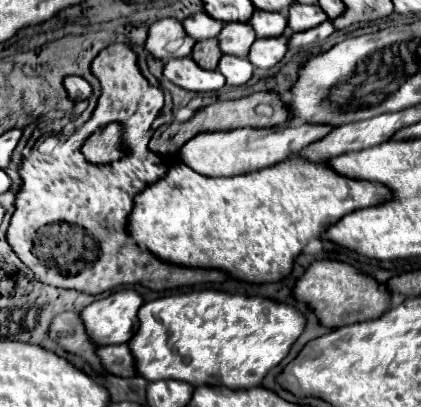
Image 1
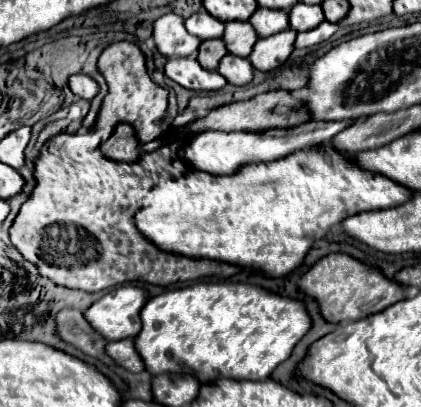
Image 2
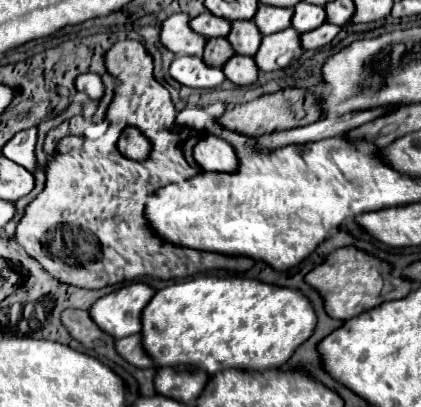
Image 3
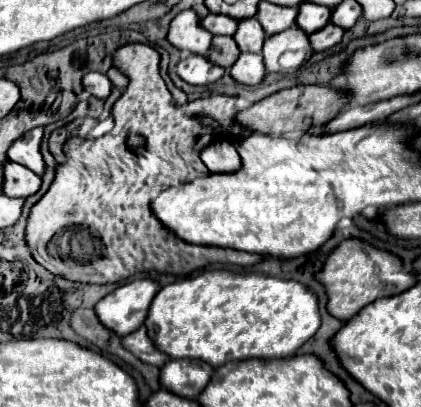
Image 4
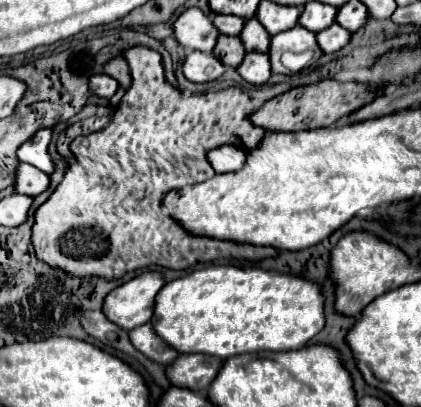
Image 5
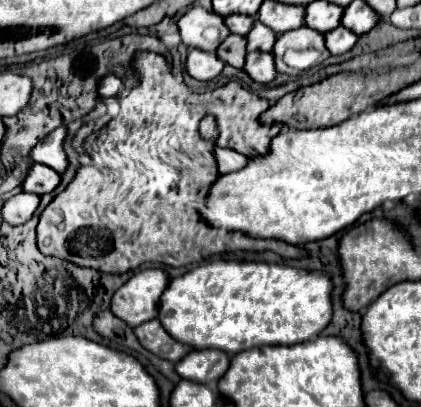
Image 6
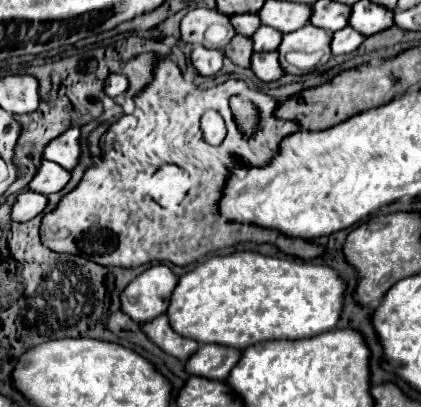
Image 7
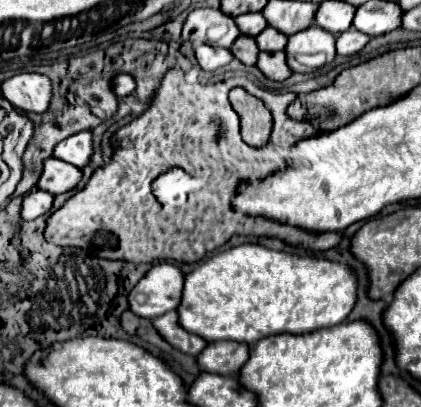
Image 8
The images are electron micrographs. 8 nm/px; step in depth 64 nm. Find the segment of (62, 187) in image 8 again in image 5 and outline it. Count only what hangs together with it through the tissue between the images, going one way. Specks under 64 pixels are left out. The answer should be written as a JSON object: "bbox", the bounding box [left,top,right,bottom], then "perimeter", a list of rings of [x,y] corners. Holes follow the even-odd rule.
{"bbox":[16,164,50,196],"perimeter":[[[20,164],[16,172],[16,194],[26,196],[38,196],[50,186],[50,174],[40,172],[38,168],[32,168],[30,164]]]}

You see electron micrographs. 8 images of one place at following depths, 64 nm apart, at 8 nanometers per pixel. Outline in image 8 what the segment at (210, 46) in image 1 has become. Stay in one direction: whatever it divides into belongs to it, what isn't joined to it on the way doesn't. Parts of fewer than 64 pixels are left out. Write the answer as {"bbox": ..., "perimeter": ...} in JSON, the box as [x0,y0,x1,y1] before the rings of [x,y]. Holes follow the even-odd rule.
{"bbox":[232,36,260,66],"perimeter":[[[240,36],[240,40],[236,40],[234,46],[232,46],[232,54],[240,62],[244,62],[248,66],[254,66],[256,56],[260,54],[260,50],[258,50],[258,44],[256,44],[256,40],[252,36]]]}

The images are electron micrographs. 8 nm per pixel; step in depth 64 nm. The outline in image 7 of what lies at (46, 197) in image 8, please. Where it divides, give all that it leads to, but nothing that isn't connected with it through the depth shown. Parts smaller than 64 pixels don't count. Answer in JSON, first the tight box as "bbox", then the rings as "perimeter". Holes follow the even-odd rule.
{"bbox":[12,192,48,222],"perimeter":[[[22,192],[18,196],[18,200],[14,202],[12,206],[12,220],[16,222],[26,222],[26,220],[32,220],[34,216],[38,216],[40,212],[44,212],[48,204],[48,198],[44,194],[38,194],[38,192]]]}

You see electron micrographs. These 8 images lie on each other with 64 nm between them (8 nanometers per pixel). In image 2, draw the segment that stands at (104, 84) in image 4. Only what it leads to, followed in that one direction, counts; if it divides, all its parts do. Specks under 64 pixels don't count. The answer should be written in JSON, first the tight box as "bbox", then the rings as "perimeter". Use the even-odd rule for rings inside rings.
{"bbox":[68,74,100,100],"perimeter":[[[86,74],[70,76],[68,84],[76,96],[86,98],[86,100],[92,100],[100,92],[100,86],[96,84],[96,80],[92,80],[92,76],[86,76]]]}

